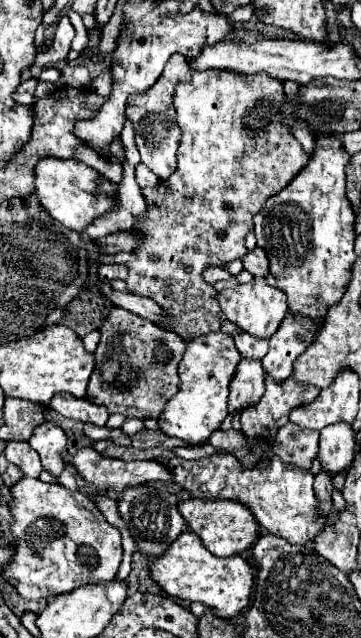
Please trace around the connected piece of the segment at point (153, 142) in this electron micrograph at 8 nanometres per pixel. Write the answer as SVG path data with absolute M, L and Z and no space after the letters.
M157 80L147 92L133 94L127 100L127 118L135 128L135 144L139 148L141 162L161 180L171 176L171 172L175 170L175 152L179 144L179 126L175 124L175 108L171 104L173 90L173 82Z

